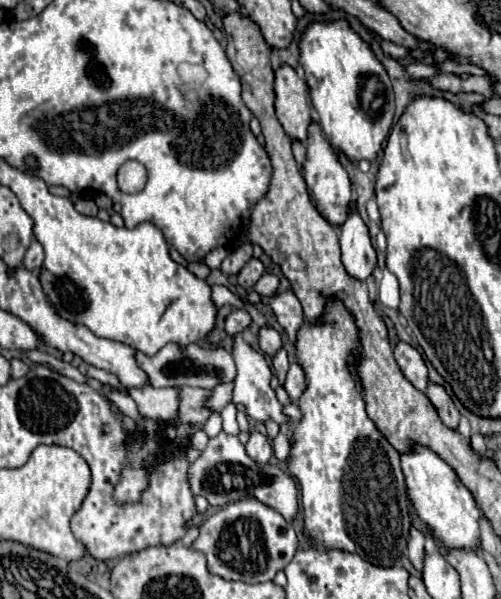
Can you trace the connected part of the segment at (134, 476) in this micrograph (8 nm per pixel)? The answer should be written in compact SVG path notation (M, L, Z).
M126 467L122 473L120 483L114 489L114 497L120 503L132 503L140 499L140 493L148 487L146 471L144 469L130 469Z

